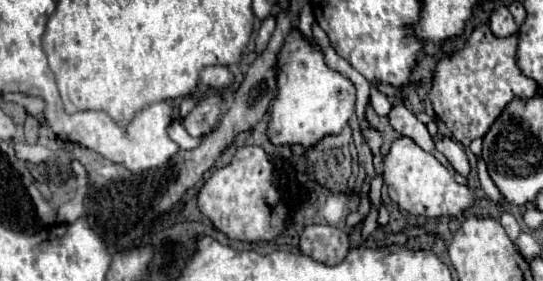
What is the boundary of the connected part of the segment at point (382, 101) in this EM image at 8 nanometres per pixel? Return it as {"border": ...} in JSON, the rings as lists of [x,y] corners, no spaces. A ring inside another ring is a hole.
{"border":[[[371,87],[371,105],[373,105],[373,109],[375,109],[375,113],[379,117],[389,117],[391,107],[393,107],[391,101],[385,95],[381,95],[379,91],[375,91],[375,87]]]}

